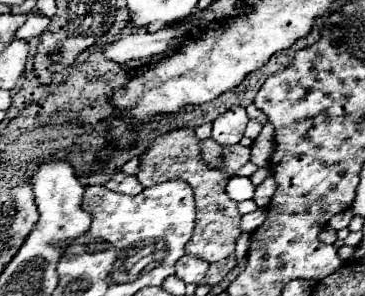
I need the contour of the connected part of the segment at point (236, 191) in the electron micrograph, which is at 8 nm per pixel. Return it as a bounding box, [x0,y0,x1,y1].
[227,176,255,202]

